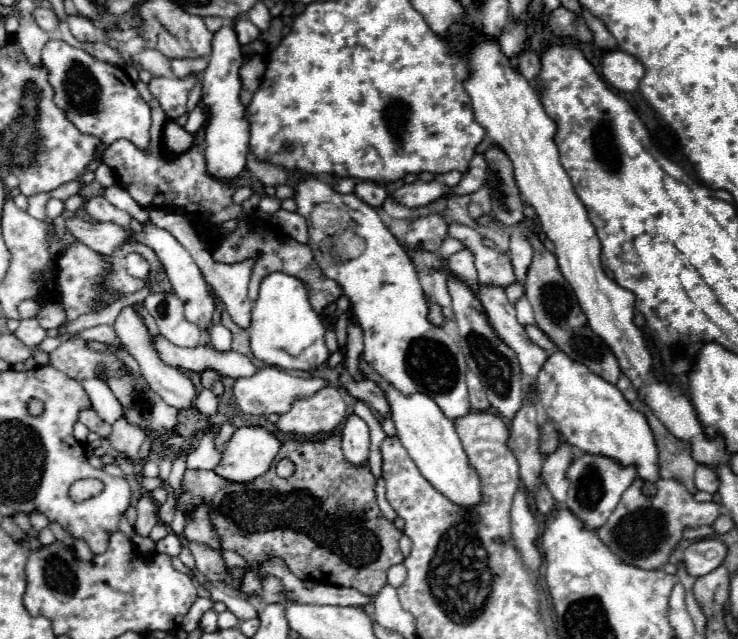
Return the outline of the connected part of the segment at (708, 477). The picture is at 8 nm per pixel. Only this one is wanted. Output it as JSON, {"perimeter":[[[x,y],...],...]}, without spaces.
{"perimeter":[[[698,466],[696,468],[696,478],[694,478],[694,482],[696,482],[696,488],[698,490],[704,490],[704,492],[710,492],[710,494],[714,494],[716,490],[718,490],[718,478],[716,478],[716,474],[714,474],[714,470],[712,468],[708,468],[708,466]]]}

